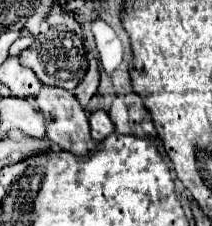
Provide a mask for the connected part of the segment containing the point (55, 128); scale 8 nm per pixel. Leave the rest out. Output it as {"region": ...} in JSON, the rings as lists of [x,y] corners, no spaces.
{"region":[[[41,87],[35,105],[47,115],[47,137],[73,155],[87,155],[95,149],[89,133],[89,121],[79,101],[65,89]]]}

